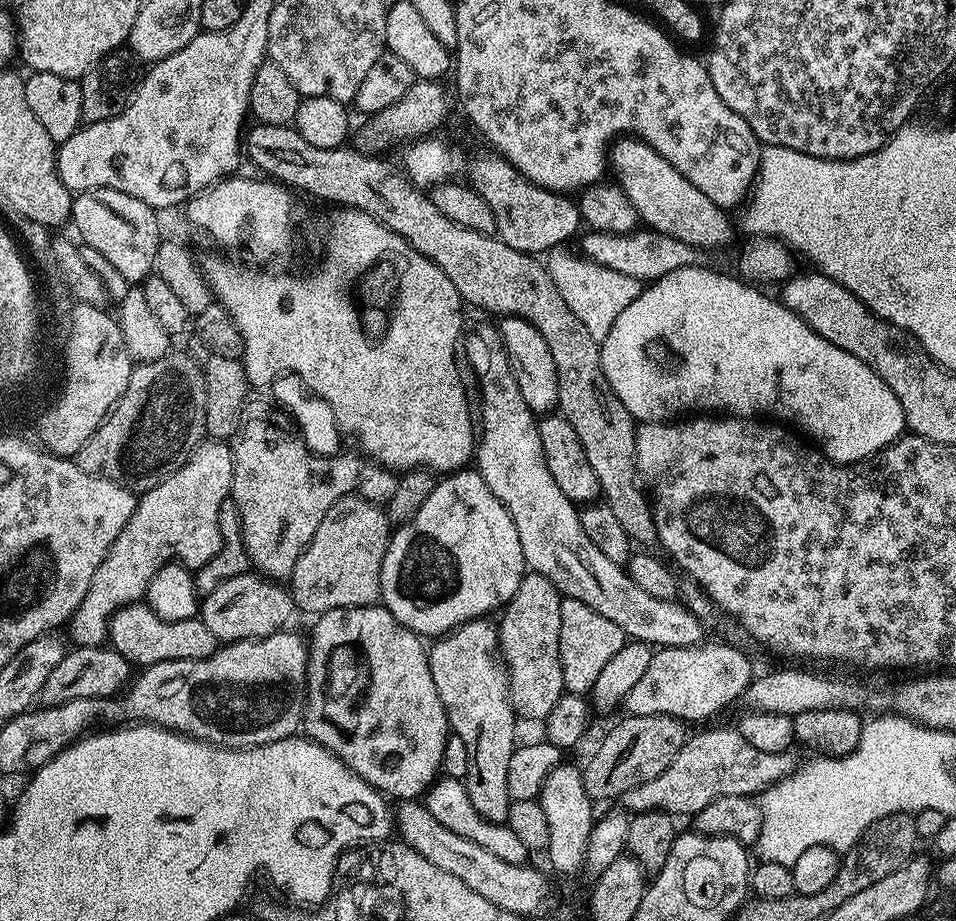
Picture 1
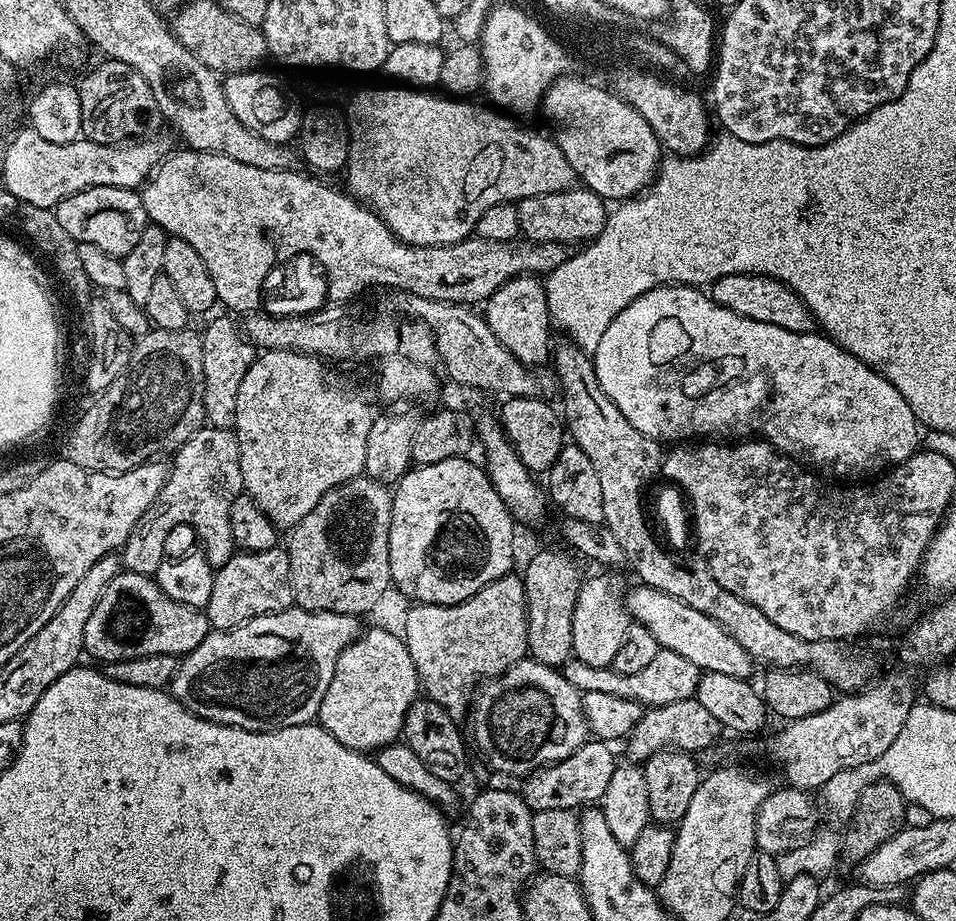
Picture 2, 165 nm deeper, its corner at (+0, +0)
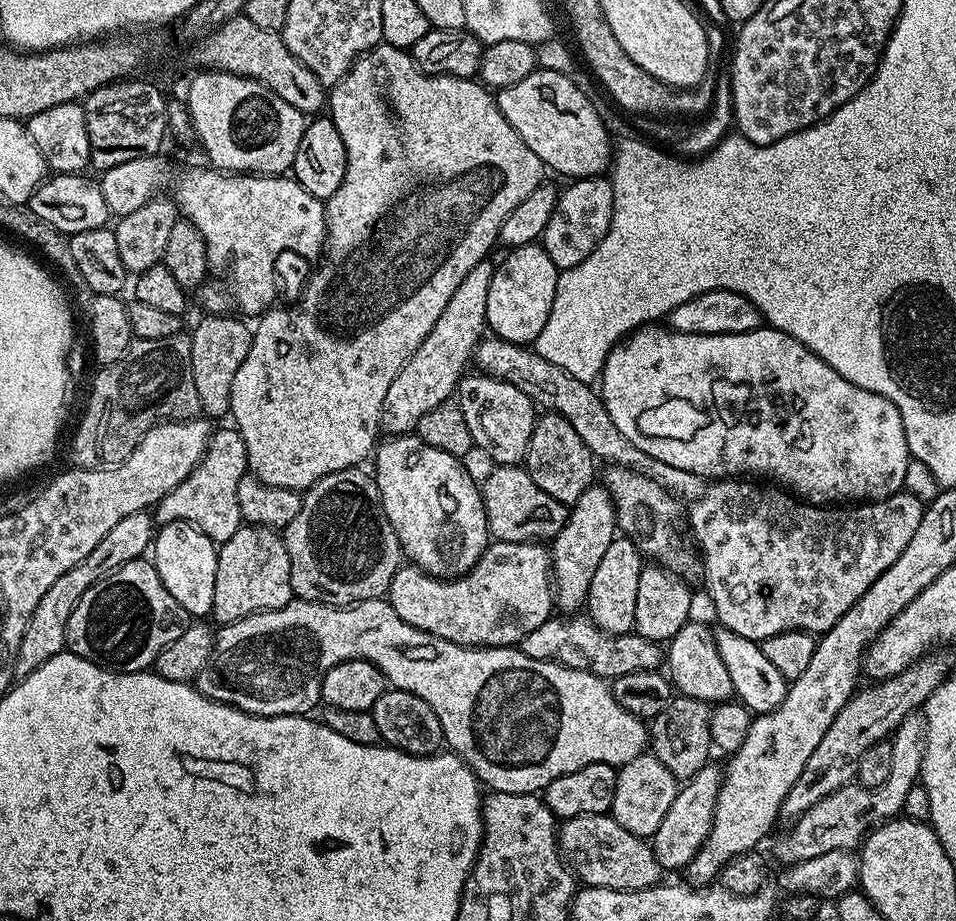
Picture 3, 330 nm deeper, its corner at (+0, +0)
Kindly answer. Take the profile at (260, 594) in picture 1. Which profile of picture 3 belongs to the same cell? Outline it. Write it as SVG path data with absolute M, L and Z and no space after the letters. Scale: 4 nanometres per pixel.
M244 524L218 548L218 574L214 574L214 606L211 619L217 625L232 624L256 612L269 612L294 599L290 586L290 554L283 535L275 528Z

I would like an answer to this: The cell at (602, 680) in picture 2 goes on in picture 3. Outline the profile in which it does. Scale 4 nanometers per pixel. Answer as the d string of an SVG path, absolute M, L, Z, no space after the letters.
M556 614L551 620L542 622L538 630L530 630L518 645L520 651L530 658L549 660L564 664L574 670L601 676L603 680L614 681L622 674L634 674L638 670L657 671L662 664L662 648L657 641L647 640L635 634L612 636L596 627L584 614Z

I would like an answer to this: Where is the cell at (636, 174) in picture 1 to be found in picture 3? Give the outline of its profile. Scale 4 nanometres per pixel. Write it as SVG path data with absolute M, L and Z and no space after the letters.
M537 67L522 82L506 86L495 93L496 105L502 110L506 122L518 130L518 138L538 154L545 169L561 172L567 178L596 178L609 171L614 155L614 140L608 137L608 128L600 112L588 101L588 96L572 81L567 72Z

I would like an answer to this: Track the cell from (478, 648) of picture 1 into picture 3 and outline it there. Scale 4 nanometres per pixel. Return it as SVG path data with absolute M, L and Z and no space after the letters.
M492 542L476 565L455 580L440 580L415 566L400 567L390 582L386 599L402 622L438 638L469 644L471 648L510 648L519 645L530 630L538 630L542 622L554 615L552 557L540 542Z

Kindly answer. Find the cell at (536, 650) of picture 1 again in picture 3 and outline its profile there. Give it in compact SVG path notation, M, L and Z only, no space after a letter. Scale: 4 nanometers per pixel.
M593 483L585 490L582 498L571 505L566 526L550 541L552 557L552 578L554 581L554 604L561 613L576 614L588 603L590 581L594 579L594 570L598 570L598 562L602 562L602 554L606 554L610 542L616 539L616 511L612 499L603 483Z

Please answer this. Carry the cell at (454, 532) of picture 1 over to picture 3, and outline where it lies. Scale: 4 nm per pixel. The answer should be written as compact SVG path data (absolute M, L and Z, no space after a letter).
M415 434L384 438L374 449L374 479L386 518L400 539L405 557L440 580L464 576L488 549L482 488L463 468L461 457L438 450Z

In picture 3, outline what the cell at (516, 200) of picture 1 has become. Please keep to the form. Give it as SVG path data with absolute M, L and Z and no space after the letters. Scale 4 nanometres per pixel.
M576 178L568 189L560 192L560 198L554 206L554 214L550 214L550 222L546 222L546 230L542 237L542 247L550 254L550 262L554 262L557 270L573 268L578 262L586 262L590 254L606 238L610 230L610 222L614 214L614 190L608 178Z

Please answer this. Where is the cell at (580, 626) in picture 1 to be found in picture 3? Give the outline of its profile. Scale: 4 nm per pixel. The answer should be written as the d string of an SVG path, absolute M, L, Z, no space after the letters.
M623 534L617 535L606 554L602 554L602 562L598 562L598 570L594 570L594 579L590 581L586 612L596 627L612 636L626 636L635 629L634 610L641 569L642 557L634 542Z

